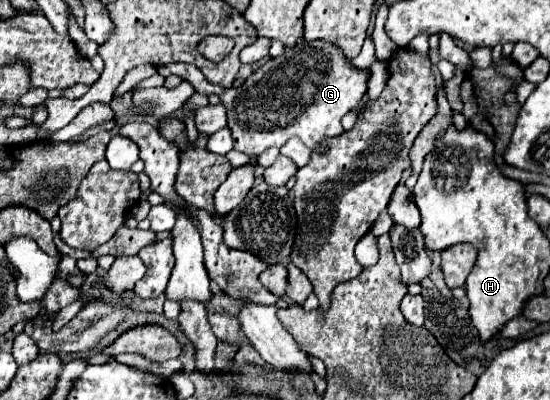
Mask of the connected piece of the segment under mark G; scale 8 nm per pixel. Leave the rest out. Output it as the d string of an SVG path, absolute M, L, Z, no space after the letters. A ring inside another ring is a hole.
M328 40L304 42L286 48L284 54L268 58L236 90L210 84L192 64L168 64L158 68L158 72L162 76L182 76L200 94L218 94L228 112L228 128L232 130L234 150L256 156L272 146L282 148L292 136L298 136L308 148L316 148L326 136L342 134L344 128L340 120L344 114L358 108L370 80L368 70L356 68L344 52Z

